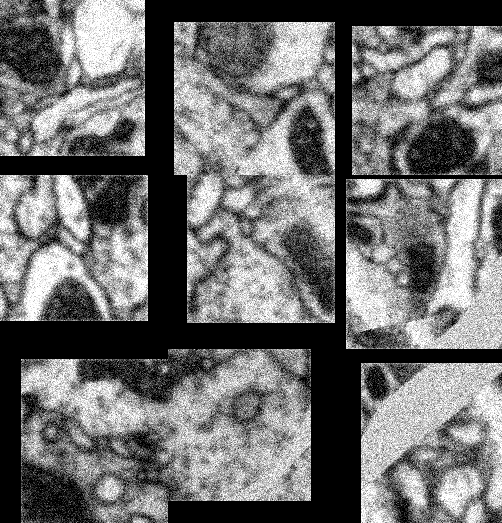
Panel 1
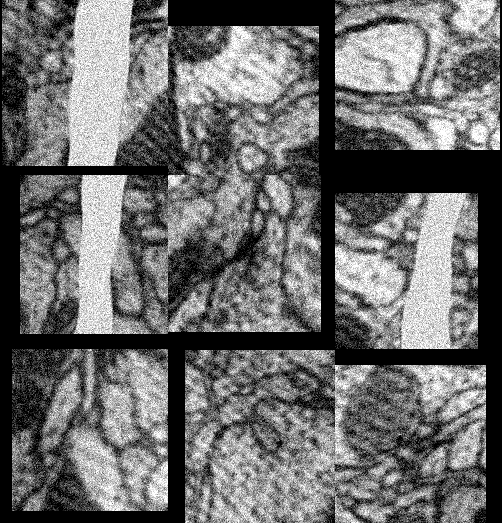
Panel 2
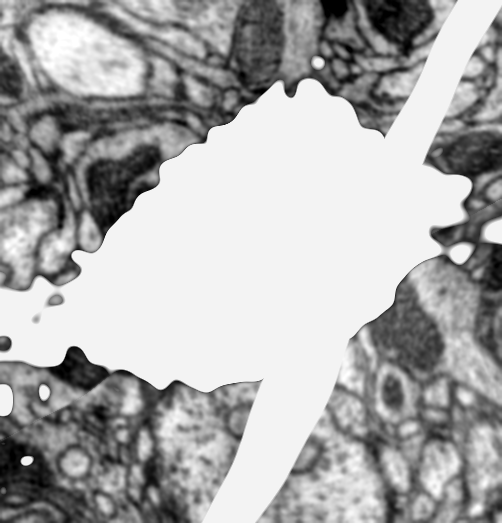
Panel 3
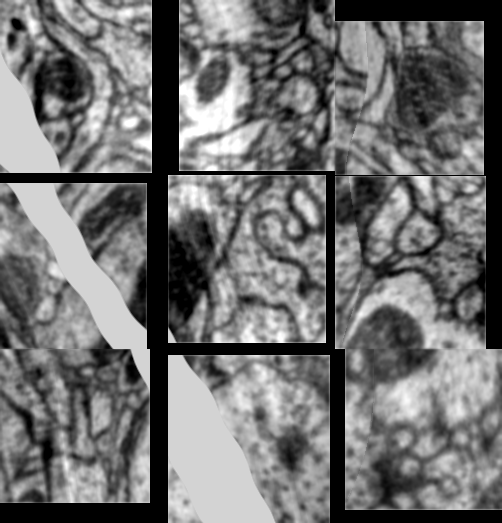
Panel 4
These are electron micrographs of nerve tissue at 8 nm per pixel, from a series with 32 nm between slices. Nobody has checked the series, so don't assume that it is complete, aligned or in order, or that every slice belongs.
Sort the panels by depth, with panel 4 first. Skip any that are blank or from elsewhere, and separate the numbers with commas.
4, 1, 3, 2

